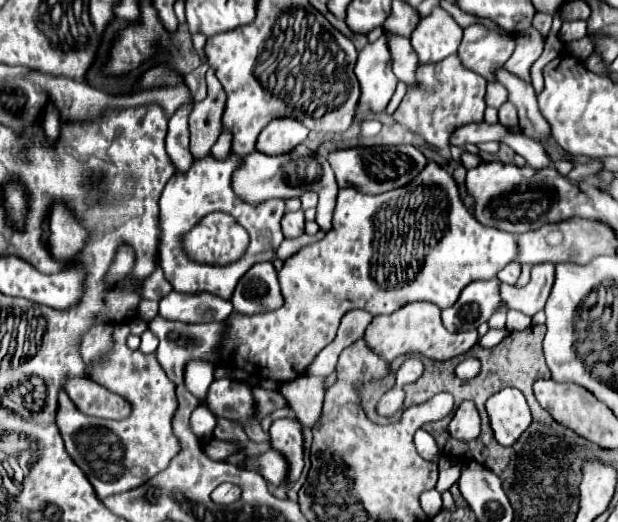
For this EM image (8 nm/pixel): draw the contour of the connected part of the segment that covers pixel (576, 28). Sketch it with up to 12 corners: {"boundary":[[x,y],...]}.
{"boundary":[[564,21],[560,39],[564,43],[586,37],[586,21]]}

